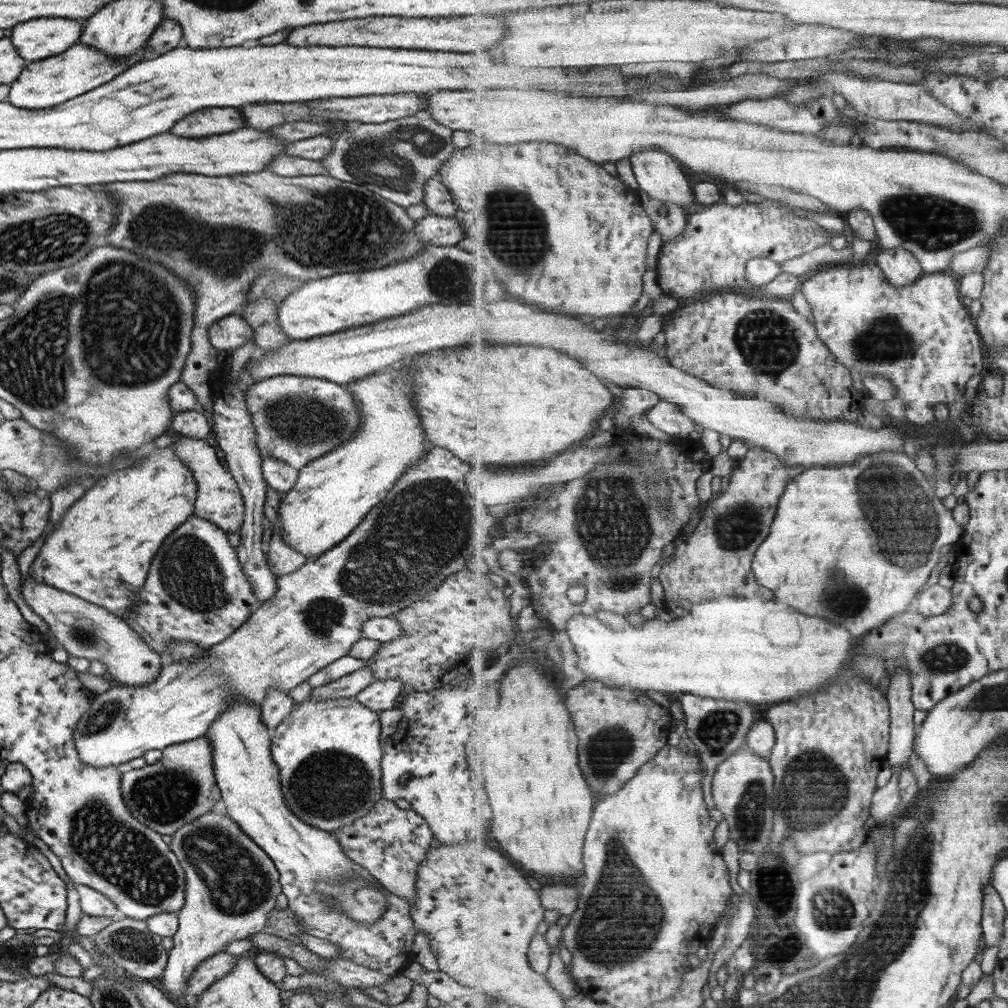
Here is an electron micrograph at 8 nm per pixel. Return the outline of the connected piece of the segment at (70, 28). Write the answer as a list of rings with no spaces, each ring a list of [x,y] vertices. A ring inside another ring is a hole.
[[[56,17],[26,20],[15,24],[10,30],[8,40],[27,62],[61,54],[74,46],[82,33],[76,20]]]

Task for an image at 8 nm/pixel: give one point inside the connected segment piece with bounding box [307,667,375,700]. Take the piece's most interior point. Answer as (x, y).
(349, 685)

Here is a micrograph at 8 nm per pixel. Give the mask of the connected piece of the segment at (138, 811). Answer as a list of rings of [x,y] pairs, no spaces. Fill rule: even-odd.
[[[201,736],[185,743],[166,746],[157,762],[121,773],[120,791],[134,819],[160,835],[172,835],[183,823],[204,815],[220,799],[209,743]]]

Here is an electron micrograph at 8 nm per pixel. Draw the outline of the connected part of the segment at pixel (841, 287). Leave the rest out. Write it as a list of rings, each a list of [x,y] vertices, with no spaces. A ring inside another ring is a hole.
[[[876,264],[817,271],[799,288],[812,308],[820,339],[828,344],[837,360],[861,375],[883,375],[893,381],[907,401],[905,426],[925,428],[937,423],[935,406],[961,400],[971,376],[985,368],[983,340],[963,304],[959,278],[952,273],[926,273],[909,286],[893,286]]]

